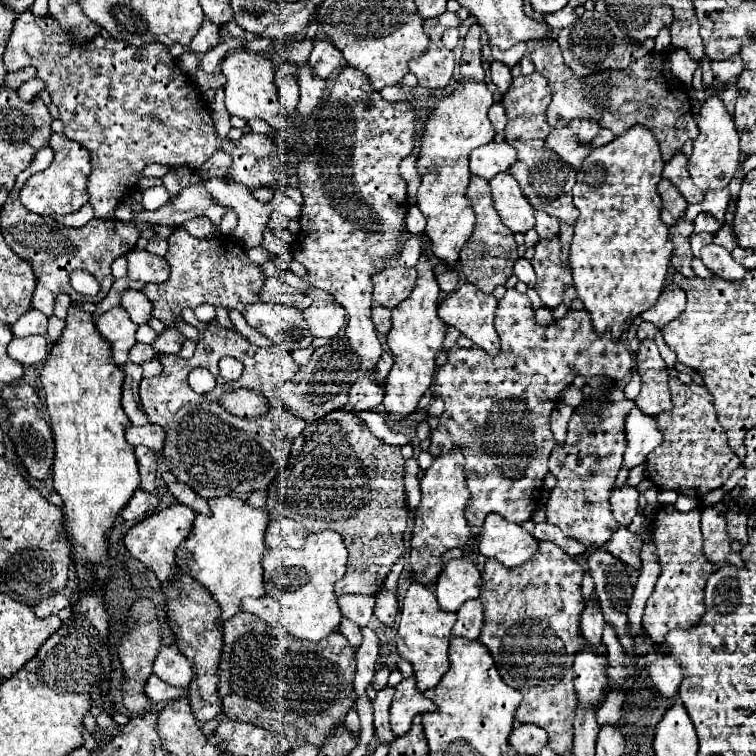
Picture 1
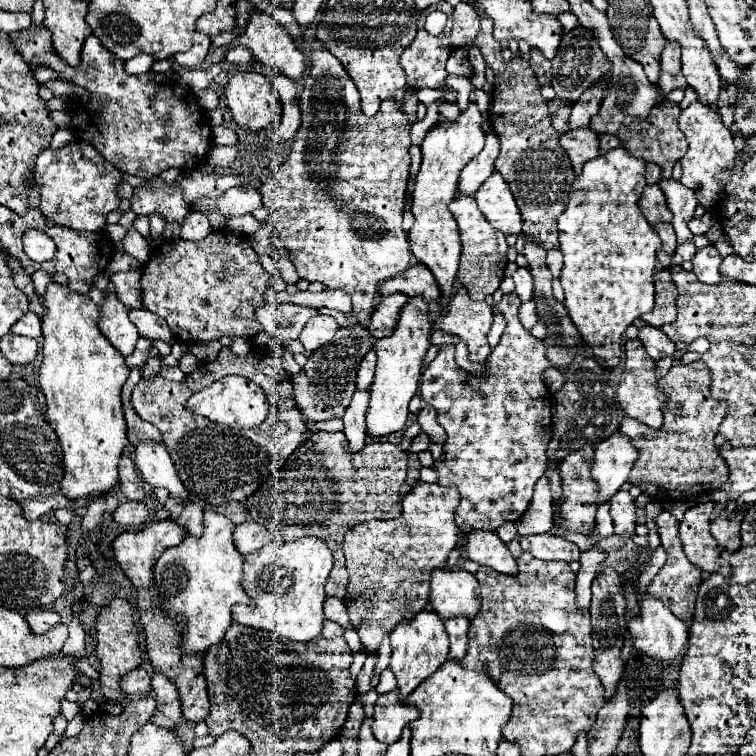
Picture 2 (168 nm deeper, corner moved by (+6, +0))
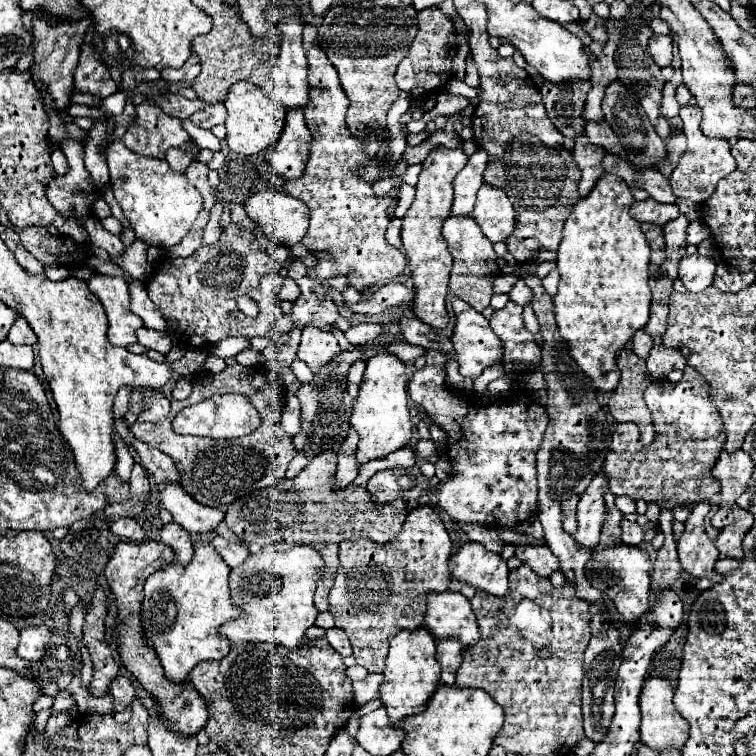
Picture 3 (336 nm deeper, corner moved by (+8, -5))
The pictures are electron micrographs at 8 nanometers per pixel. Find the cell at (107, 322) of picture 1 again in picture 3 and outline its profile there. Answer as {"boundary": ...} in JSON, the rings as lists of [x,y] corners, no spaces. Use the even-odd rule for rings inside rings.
{"boundary":[[[92,274],[88,280],[90,290],[100,298],[108,316],[108,340],[114,346],[136,342],[136,330],[144,326],[142,318],[130,310],[130,292],[124,278],[108,274]]]}

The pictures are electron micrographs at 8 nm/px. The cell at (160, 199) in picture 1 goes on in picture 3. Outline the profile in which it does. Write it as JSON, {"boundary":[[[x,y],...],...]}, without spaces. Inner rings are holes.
{"boundary":[[[120,140],[108,146],[108,168],[114,196],[122,206],[124,216],[136,238],[144,240],[148,246],[158,248],[170,248],[180,244],[202,208],[202,196],[188,182],[186,174],[174,174],[166,160],[132,154],[132,150],[128,150]]]}

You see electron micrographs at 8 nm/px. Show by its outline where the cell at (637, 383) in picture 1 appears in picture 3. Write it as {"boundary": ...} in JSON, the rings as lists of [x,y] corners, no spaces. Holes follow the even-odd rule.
{"boundary":[[[600,472],[586,492],[580,496],[578,502],[578,530],[572,536],[580,548],[594,550],[600,542],[600,530],[604,524],[606,504],[604,504],[604,492],[608,490],[608,478],[604,472]]]}

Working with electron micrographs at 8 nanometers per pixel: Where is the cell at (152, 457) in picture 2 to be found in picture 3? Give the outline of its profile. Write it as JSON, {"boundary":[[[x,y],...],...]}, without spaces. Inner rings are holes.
{"boundary":[[[164,486],[160,490],[160,502],[162,506],[172,514],[174,522],[180,524],[186,532],[192,534],[208,534],[216,530],[218,522],[222,522],[224,512],[220,508],[208,508],[202,504],[196,504],[182,486]]]}

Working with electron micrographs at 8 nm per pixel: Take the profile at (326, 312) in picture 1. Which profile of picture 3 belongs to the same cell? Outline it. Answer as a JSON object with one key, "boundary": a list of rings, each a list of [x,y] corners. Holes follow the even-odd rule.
{"boundary":[[[312,326],[304,328],[302,340],[298,346],[298,360],[306,362],[314,374],[318,374],[320,368],[326,366],[338,354],[340,354],[340,346],[334,334],[322,332]]]}

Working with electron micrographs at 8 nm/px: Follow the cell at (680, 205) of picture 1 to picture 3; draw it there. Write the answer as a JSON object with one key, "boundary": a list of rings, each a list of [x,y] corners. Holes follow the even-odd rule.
{"boundary":[[[654,198],[634,202],[630,208],[630,214],[638,222],[650,222],[650,224],[658,224],[658,226],[664,226],[680,216],[676,204],[660,204]]]}

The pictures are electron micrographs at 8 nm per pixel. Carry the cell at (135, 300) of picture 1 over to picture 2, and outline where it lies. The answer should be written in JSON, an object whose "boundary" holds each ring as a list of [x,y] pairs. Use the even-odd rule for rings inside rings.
{"boundary":[[[142,307],[142,309],[130,309],[128,315],[130,315],[130,321],[138,327],[138,331],[140,331],[142,337],[162,339],[166,343],[170,343],[174,339],[172,331],[166,325],[166,321],[162,321],[162,317],[158,317],[156,313],[150,313],[146,307]]]}

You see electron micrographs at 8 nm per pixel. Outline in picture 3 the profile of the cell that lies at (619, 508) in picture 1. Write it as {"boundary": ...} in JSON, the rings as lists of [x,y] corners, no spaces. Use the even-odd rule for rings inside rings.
{"boundary":[[[622,520],[620,522],[620,528],[622,528],[622,542],[624,544],[632,544],[632,546],[640,546],[644,542],[644,532],[642,528],[636,524],[636,522],[630,522],[630,520]]]}

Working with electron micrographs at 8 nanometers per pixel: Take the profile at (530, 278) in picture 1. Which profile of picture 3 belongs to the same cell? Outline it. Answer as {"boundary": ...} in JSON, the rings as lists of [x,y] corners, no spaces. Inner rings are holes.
{"boundary":[[[522,278],[510,290],[510,300],[520,304],[520,306],[526,306],[526,304],[532,302],[532,290],[528,290],[528,286],[526,286],[526,282]]]}

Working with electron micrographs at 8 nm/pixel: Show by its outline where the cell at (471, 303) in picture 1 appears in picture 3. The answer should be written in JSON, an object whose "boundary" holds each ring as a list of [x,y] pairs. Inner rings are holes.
{"boundary":[[[460,298],[452,300],[452,308],[456,314],[456,326],[454,326],[454,348],[456,348],[456,358],[458,358],[458,366],[460,366],[460,374],[464,378],[478,378],[486,368],[502,364],[502,340],[492,332],[488,320],[478,314],[470,304],[462,302]]]}

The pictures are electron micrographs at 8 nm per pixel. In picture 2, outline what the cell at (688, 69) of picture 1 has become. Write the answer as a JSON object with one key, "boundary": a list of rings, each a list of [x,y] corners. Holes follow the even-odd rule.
{"boundary":[[[666,43],[666,49],[662,51],[660,57],[660,69],[670,75],[680,73],[680,49],[676,43]]]}

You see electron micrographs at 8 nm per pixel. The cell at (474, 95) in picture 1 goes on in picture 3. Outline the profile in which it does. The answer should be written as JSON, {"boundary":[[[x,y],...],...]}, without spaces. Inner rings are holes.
{"boundary":[[[462,144],[456,150],[448,150],[444,146],[436,146],[422,164],[422,172],[416,184],[416,198],[402,220],[402,250],[408,258],[412,288],[416,292],[412,300],[414,314],[432,328],[444,328],[450,318],[446,312],[446,294],[448,294],[448,278],[452,270],[452,256],[448,252],[448,244],[442,236],[444,218],[450,216],[452,208],[452,182],[456,174],[466,166],[468,156],[462,150]]]}

